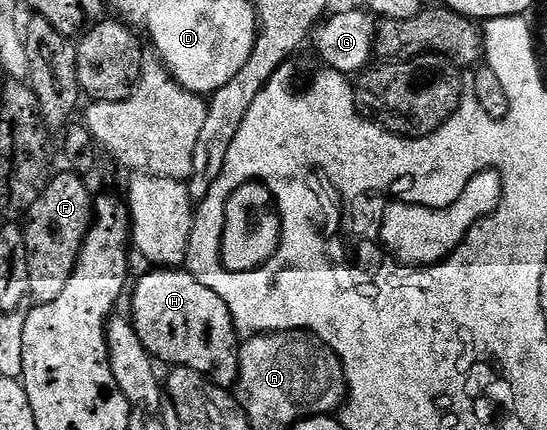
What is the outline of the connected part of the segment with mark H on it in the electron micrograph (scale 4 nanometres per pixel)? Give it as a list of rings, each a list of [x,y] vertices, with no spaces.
[[[153,269],[137,283],[133,291],[133,328],[139,333],[139,341],[149,350],[154,360],[161,359],[173,367],[190,367],[199,374],[210,379],[215,385],[226,389],[236,384],[240,373],[240,346],[237,326],[233,324],[231,313],[219,297],[219,293],[211,293],[207,285],[198,283],[187,269]]]

